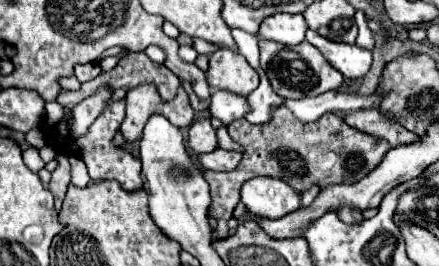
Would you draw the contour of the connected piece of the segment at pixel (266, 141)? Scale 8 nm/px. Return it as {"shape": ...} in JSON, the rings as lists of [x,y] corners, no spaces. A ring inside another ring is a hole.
{"shape":[[[285,106],[273,108],[271,122],[249,124],[245,118],[241,118],[235,120],[227,130],[231,138],[243,146],[243,158],[239,166],[231,172],[203,170],[203,178],[211,188],[213,202],[209,206],[209,218],[217,220],[217,238],[225,238],[229,234],[227,222],[233,218],[233,208],[239,204],[241,184],[247,180],[255,176],[279,178],[291,184],[291,188],[295,188],[299,194],[315,184],[321,190],[333,184],[355,184],[375,170],[389,150],[389,144],[347,126],[337,114],[329,112],[315,122],[303,124]]]}

